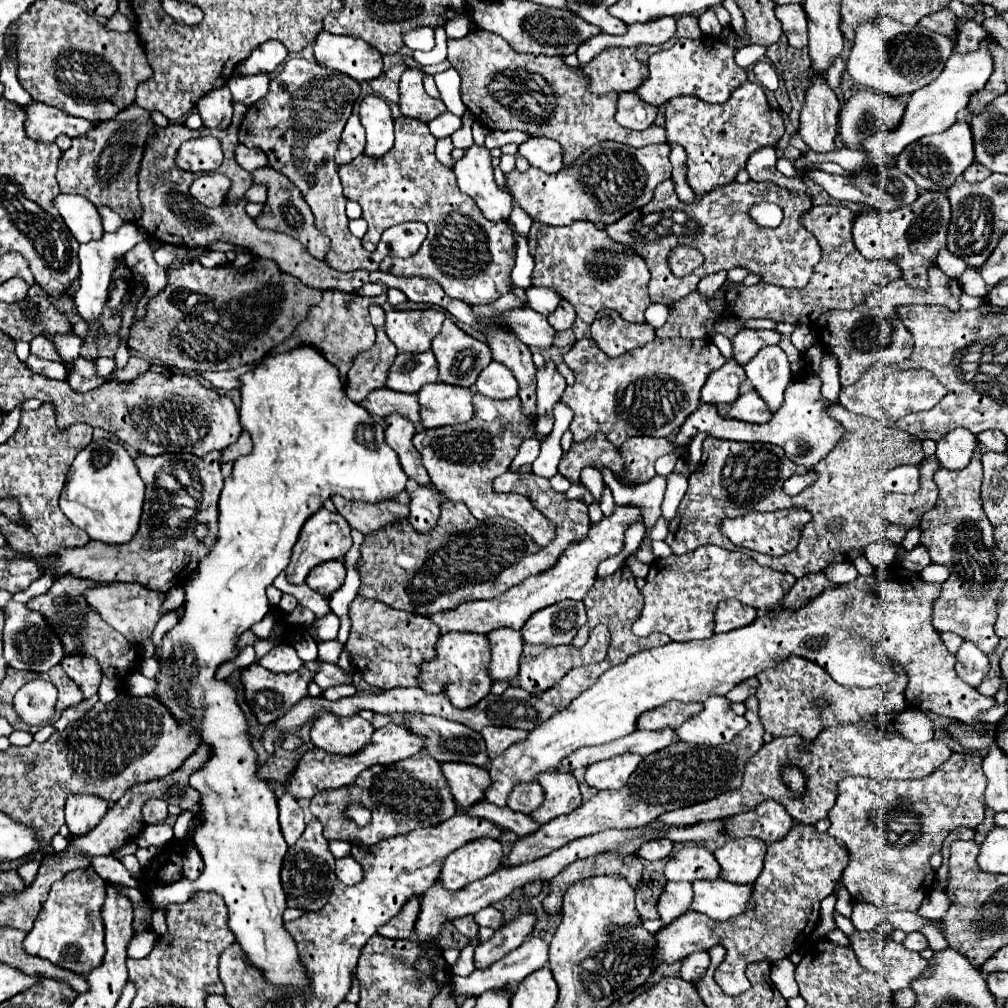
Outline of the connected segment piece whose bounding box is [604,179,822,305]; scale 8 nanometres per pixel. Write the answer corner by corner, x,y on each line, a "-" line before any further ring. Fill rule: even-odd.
662,181
654,191
654,199
624,215
620,221
610,223
604,227
610,239
630,247
636,255
640,255
648,269
650,269
650,297
654,303
672,305
678,299
686,297
688,293
696,291
698,281
708,273
716,273
720,269
732,269
736,265
748,267
752,273
762,275
764,283
778,285
778,287
796,287
802,289
810,283
812,271
822,257
822,249
812,233
808,233
800,225
800,215
812,207
812,199
804,193
792,193
782,189
776,183
760,183
748,181
744,185
730,183
724,187
717,187
708,197
700,197
696,205
684,205
676,193
672,181
-
754,203
776,203
784,209
784,219
778,227
766,229
752,221
750,207
-
674,247
698,247
704,255
704,265
694,269
686,277
676,277
670,271
668,253

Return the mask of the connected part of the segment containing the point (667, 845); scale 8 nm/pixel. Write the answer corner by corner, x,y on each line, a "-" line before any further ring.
648,841
638,849
638,855
646,861
658,861
670,857
674,845
670,841

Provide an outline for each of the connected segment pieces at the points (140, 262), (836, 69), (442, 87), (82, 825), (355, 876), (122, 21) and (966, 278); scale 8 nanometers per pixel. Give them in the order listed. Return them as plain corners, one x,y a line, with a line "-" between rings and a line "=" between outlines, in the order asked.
148,239
140,241
132,251
124,255
124,263
130,267
132,273
142,275
148,281
148,291
150,295
156,295
156,291
164,289
166,285
166,269
160,267
154,261
154,247
150,245
=
838,59
838,61
836,61
836,65
832,65
832,69
830,69
830,71
828,71
828,75
826,75
826,83
828,83
828,85
830,85
830,89
834,89
836,93
840,91
840,81
842,81
842,71
846,69
844,65
846,65
846,63
844,63
842,59
=
451,67
434,75
434,80
447,110
462,117
466,107
460,95
461,78
458,72
=
68,795
66,799
66,825
70,835
86,833
96,827
108,809
108,801
98,795
=
344,857
336,859
336,877
344,885
358,885
364,881
364,871
352,857
=
118,11
116,15
112,15
112,17
106,21
106,27
112,29
112,31
120,31
120,33
130,31
130,27
128,27
128,19
126,19
120,11
=
966,267
966,271
962,273
962,277
958,281
960,281
962,291
968,295
974,295
974,297
984,297
990,291
990,287
984,283
984,279
980,275
980,267

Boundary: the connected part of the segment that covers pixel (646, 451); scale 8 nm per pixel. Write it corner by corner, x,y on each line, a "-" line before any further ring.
632,437
624,441
624,445
620,447
620,457
624,461
624,477
618,481
626,487
648,483
650,477
656,475
654,461
670,451
672,445
668,445
668,439

